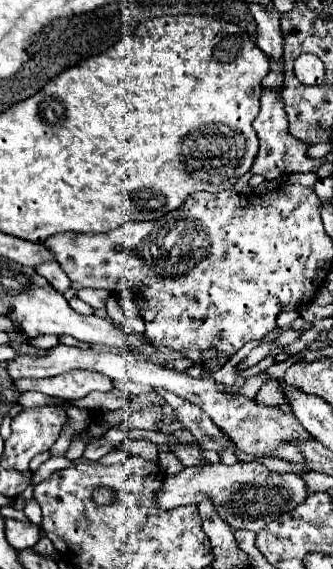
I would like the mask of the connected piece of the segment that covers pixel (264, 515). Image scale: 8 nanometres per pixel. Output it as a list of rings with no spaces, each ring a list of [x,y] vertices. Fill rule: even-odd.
[[[251,461],[231,467],[215,463],[205,465],[201,471],[183,469],[177,475],[167,475],[153,499],[159,509],[169,511],[181,505],[197,505],[205,495],[215,501],[219,515],[223,515],[233,525],[233,529],[249,529],[259,533],[267,521],[275,521],[275,517],[287,513],[287,509],[295,509],[295,505],[307,497],[307,491],[299,475],[279,475],[269,471],[259,461]]]

